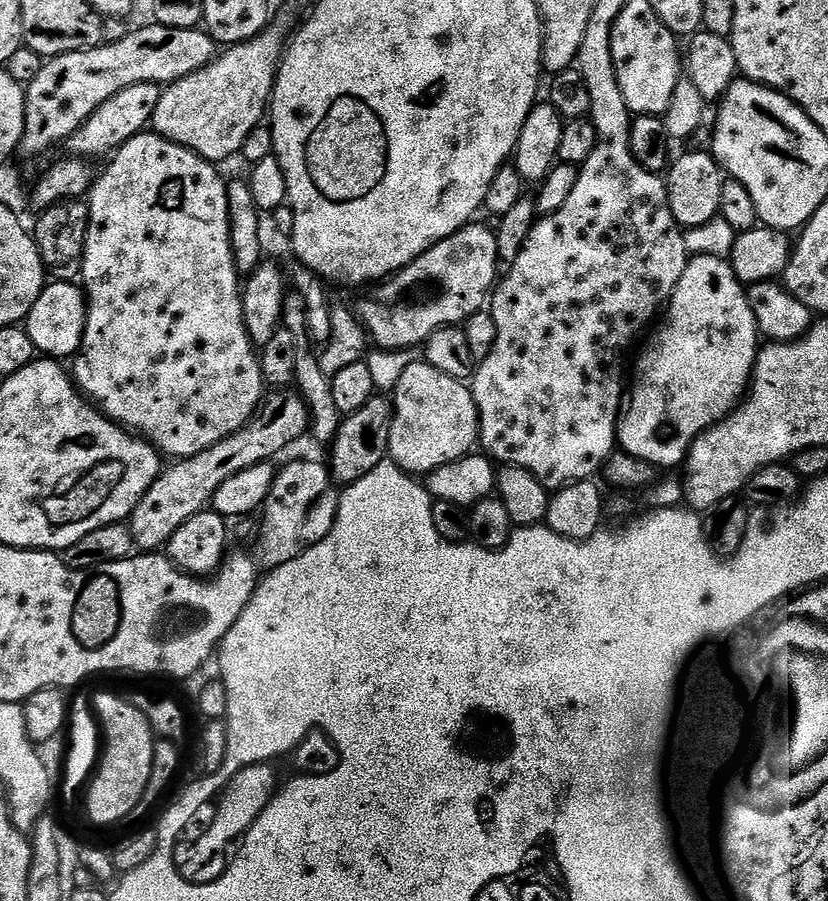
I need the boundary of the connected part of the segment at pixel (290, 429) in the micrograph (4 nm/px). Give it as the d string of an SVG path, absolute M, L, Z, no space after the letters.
M280 390L269 395L242 430L230 434L230 438L218 442L210 450L202 450L202 454L177 459L173 468L165 467L132 511L130 527L133 545L148 554L163 549L174 530L178 530L186 518L194 518L194 514L205 511L211 505L212 496L226 478L234 478L234 474L255 464L271 461L276 458L272 456L278 455L287 444L305 435L309 431L308 407L299 395L291 396L290 393Z

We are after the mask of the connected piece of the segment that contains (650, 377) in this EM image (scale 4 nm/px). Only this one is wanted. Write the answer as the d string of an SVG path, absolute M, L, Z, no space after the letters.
M693 255L688 261L686 270L682 278L678 278L678 286L672 292L672 299L666 305L668 312L668 325L645 346L640 352L640 357L636 360L636 373L630 376L630 391L626 396L626 403L623 405L620 413L620 422L618 425L618 444L623 451L629 452L634 458L642 458L646 462L655 464L657 469L664 468L679 469L685 463L688 450L698 437L701 436L707 428L713 428L715 424L725 420L729 412L739 405L742 397L747 393L752 379L752 367L756 364L756 353L762 344L762 337L756 328L756 319L754 310L750 310L750 302L745 285L734 274L731 263L727 259L718 257Z

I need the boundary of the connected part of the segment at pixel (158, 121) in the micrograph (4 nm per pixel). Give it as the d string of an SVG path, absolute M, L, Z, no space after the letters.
M284 8L280 13L275 13L274 19L269 23L268 27L263 32L259 32L253 40L247 40L241 44L233 44L225 47L208 65L202 70L198 70L194 74L190 74L181 80L175 80L173 84L167 85L160 93L160 101L152 115L152 122L150 125L151 131L155 132L157 136L164 136L170 142L174 142L178 146L188 148L194 154L198 154L203 160L210 160L213 162L221 162L220 160L228 160L233 155L234 157L239 153L240 148L246 142L246 138L250 138L250 130L261 127L263 118L270 108L270 101L272 99L272 88L276 84L276 73L280 70L280 62L286 51L286 45L289 43L290 37L294 32L294 24L292 28L292 12L288 8Z

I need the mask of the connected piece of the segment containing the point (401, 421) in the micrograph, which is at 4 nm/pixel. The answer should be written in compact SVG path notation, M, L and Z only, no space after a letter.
M426 362L419 363L406 365L396 384L388 443L392 463L409 474L427 474L460 460L477 447L480 435L480 415L471 387Z

